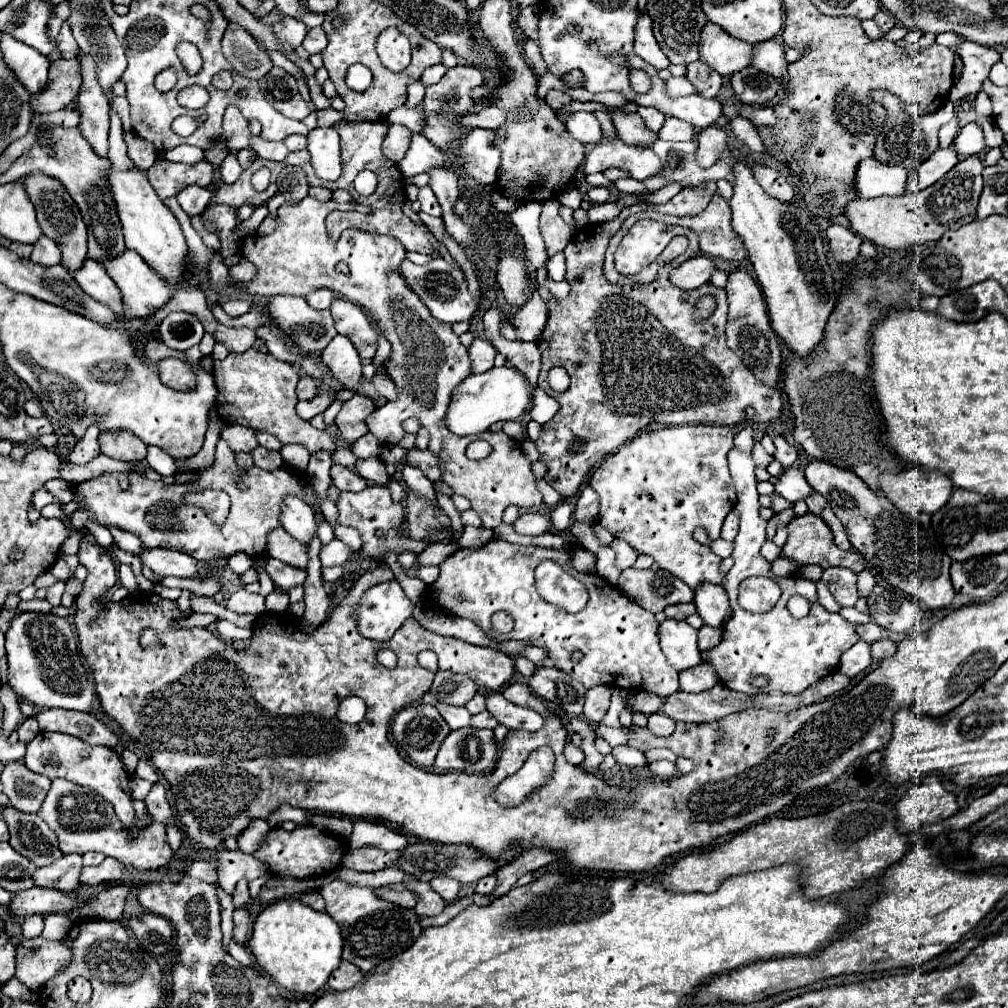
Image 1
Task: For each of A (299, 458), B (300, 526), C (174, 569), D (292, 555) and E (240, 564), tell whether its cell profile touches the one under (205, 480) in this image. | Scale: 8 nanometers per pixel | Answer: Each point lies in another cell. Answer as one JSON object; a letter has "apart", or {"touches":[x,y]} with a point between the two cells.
{"A":{"touches":[292,470]},"B":{"touches":[284,499]},"C":{"touches":[175,550]},"D":{"touches":[267,537]},"E":{"touches":[241,552]}}

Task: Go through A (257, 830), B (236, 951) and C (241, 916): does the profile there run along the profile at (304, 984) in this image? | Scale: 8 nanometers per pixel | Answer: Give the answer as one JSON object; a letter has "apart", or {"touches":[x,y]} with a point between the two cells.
{"A":"apart","B":{"touches":[253,957]},"C":{"touches":[250,926]}}

